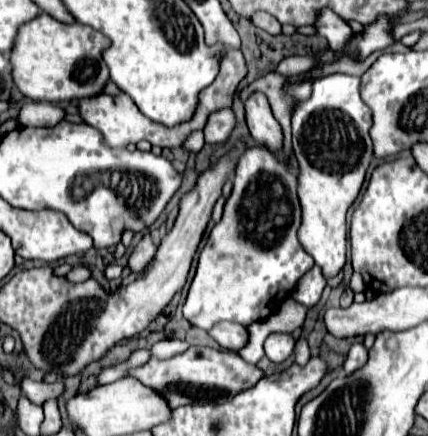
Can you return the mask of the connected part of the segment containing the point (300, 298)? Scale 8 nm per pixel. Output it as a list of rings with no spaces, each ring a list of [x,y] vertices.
[[[314,265],[310,271],[304,273],[304,277],[298,281],[298,287],[292,291],[294,299],[298,303],[302,303],[306,309],[312,309],[318,301],[320,301],[320,295],[326,287],[326,281],[322,279],[322,271],[320,267]]]

